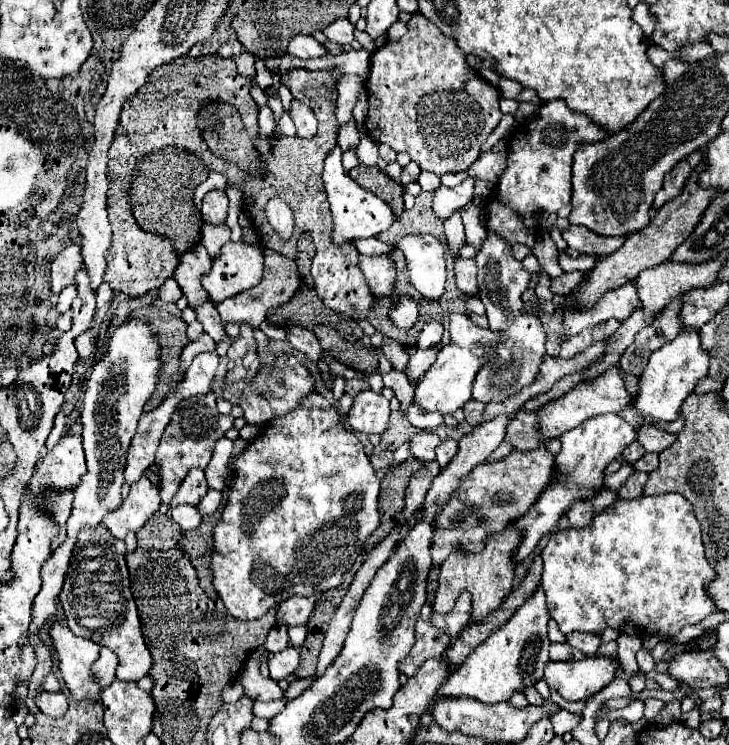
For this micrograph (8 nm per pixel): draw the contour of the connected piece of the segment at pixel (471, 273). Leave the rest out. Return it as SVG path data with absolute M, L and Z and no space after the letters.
M456 258L454 262L454 272L456 272L456 286L464 294L476 294L476 260L472 258Z

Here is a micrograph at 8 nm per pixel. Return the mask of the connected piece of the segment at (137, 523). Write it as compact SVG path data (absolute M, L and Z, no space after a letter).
M142 476L136 484L132 484L130 494L124 498L122 506L114 514L106 516L102 524L112 532L114 538L122 540L126 532L138 532L146 520L158 512L158 506L158 488L146 476Z

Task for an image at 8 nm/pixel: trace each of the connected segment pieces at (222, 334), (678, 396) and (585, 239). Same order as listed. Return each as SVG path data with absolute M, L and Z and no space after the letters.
M206 302L194 310L198 316L198 322L202 322L202 326L204 326L204 332L210 334L214 338L214 342L222 342L224 338L228 338L224 324L222 324L222 318L218 316L218 310L212 302Z
M692 328L688 332L680 332L676 340L664 344L656 352L652 352L646 370L638 378L640 388L632 402L632 408L644 420L642 426L656 426L656 422L674 422L680 414L684 400L696 388L698 380L706 378L708 360L710 360L710 356L700 348L698 332Z
M570 226L566 232L562 232L562 238L570 248L578 250L580 254L596 254L596 256L610 256L624 244L620 236L618 238L598 236L582 226Z

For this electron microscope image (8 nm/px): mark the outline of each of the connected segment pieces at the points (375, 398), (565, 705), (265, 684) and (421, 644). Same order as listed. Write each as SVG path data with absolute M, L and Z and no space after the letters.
M362 390L354 398L354 404L348 412L350 428L360 434L384 434L388 428L388 418L388 400L372 390Z
M551 689L551 698L556 702L562 709L567 710L571 713L582 713L585 708L586 702L589 698L578 701L578 702L569 702L564 700L556 690Z
M264 646L256 648L248 656L248 660L246 660L246 664L244 664L244 668L242 668L240 676L238 676L240 684L244 686L244 694L252 696L254 700L262 700L262 702L282 700L284 698L284 690L276 682L262 680L262 676L260 676L260 664L262 664L264 658L266 658Z
M430 620L416 622L416 644L412 646L410 654L400 662L400 672L406 676L414 676L418 668L432 656L442 656L448 648L448 636L434 628Z

